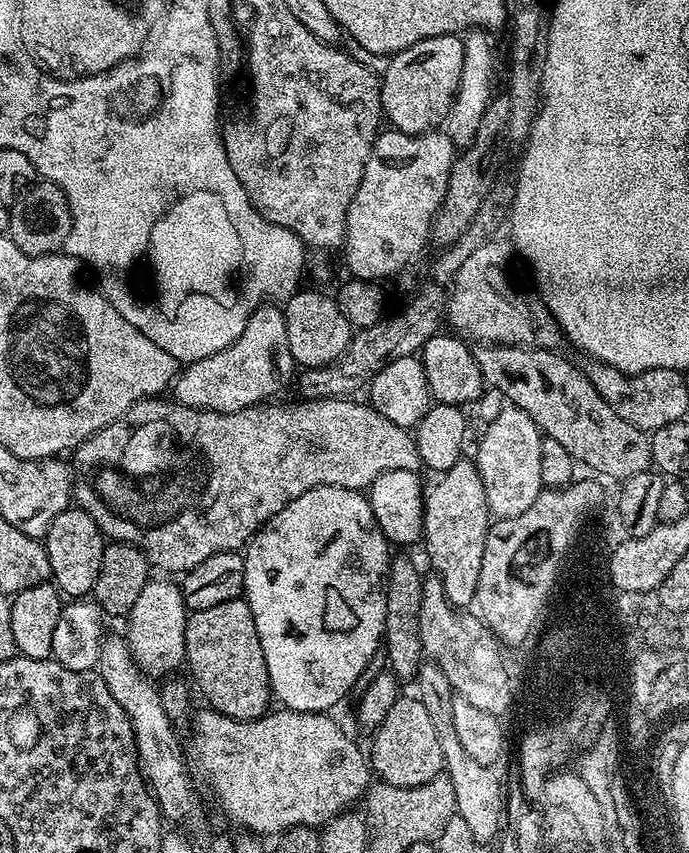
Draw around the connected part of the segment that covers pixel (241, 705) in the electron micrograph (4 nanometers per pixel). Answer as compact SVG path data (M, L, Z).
M241 598L210 606L210 610L191 613L186 622L184 635L184 659L186 668L192 671L202 695L208 699L207 707L221 712L232 720L257 720L269 711L268 700L273 699L272 687L268 684L266 658L262 654L262 642L258 638L258 626L254 626L254 614L250 614L248 601Z

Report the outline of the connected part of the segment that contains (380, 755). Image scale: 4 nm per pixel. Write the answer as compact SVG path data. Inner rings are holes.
M407 694L401 695L394 702L394 706L390 706L386 718L382 718L380 725L374 729L372 740L372 752L370 748L370 764L381 781L386 784L393 784L399 788L413 788L414 786L422 786L429 784L434 777L444 772L444 751L442 746L438 746L438 734L434 734L434 722L430 722L430 714L426 710L426 706L422 706L422 702L418 698L412 700Z

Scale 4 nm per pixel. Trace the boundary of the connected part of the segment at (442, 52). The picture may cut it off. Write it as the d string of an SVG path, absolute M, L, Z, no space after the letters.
M459 35L432 36L429 40L414 42L406 50L396 53L387 61L388 69L382 72L380 103L393 129L408 136L439 129L458 90L462 70L464 42Z

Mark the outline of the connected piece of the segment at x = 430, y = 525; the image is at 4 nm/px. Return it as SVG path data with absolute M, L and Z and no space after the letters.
M467 458L459 459L438 480L426 492L422 545L428 551L431 571L440 578L446 598L453 607L464 610L476 599L478 573L482 571L482 554L490 527L486 489L475 463Z

